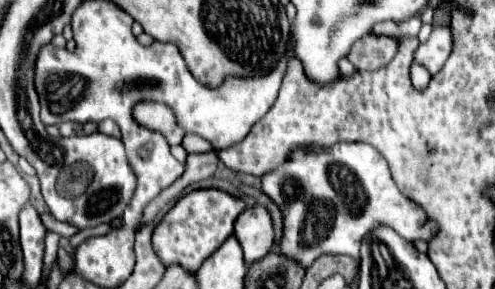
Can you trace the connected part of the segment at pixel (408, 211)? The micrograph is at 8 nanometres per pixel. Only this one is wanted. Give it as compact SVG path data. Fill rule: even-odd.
M336 143L334 147L296 147L290 151L288 159L276 169L262 175L264 193L278 203L284 213L284 239L278 245L280 253L286 257L294 257L302 267L310 267L314 259L322 253L334 255L350 255L360 258L362 239L380 225L394 229L402 239L414 241L430 241L438 233L438 225L426 217L420 205L406 199L396 183L390 177L390 169L386 159L366 143Z

